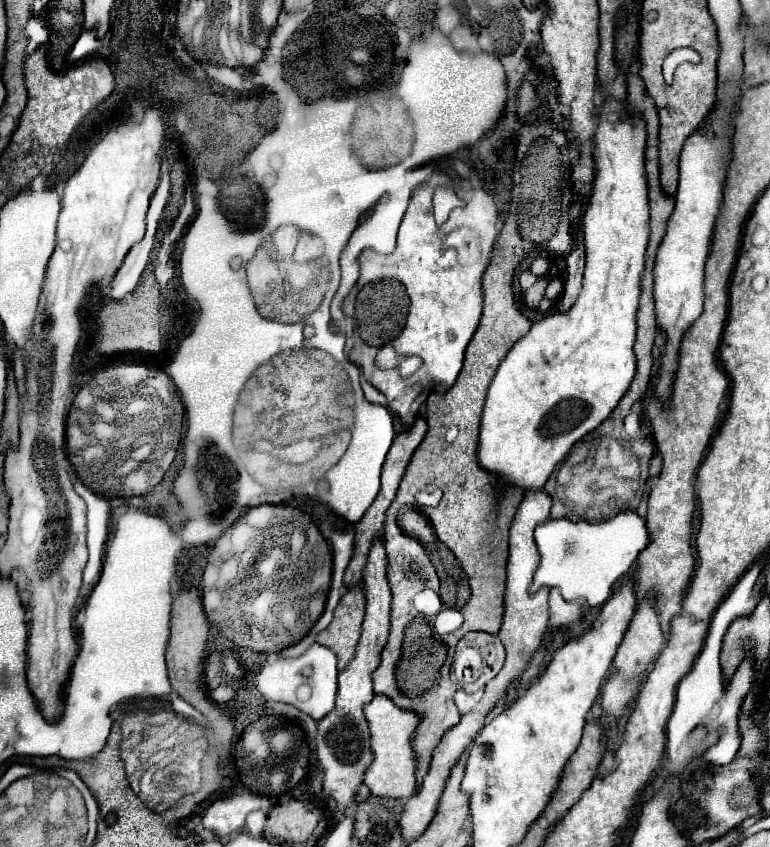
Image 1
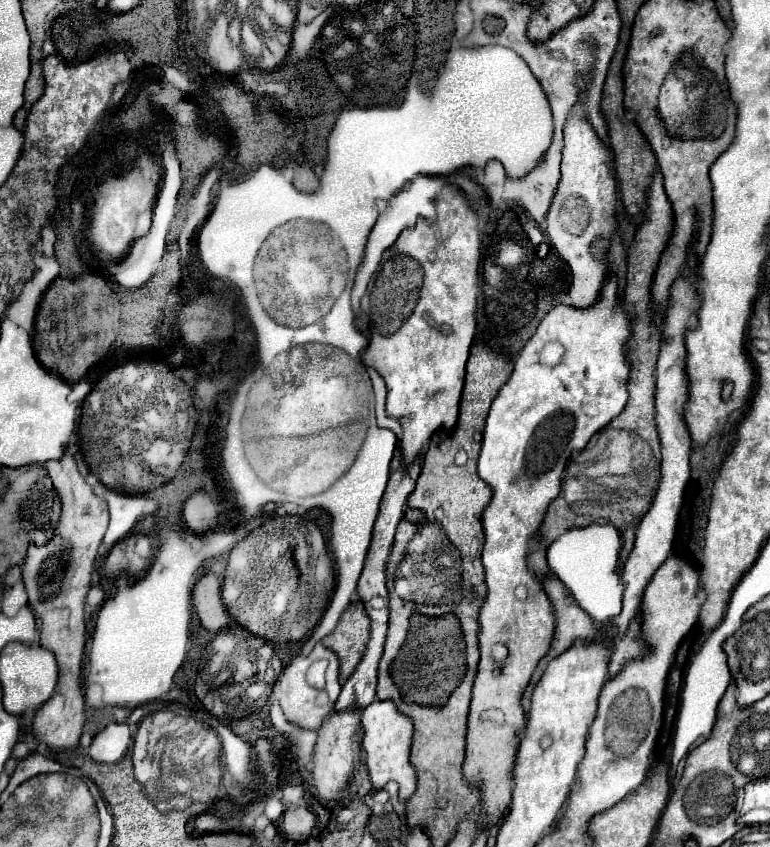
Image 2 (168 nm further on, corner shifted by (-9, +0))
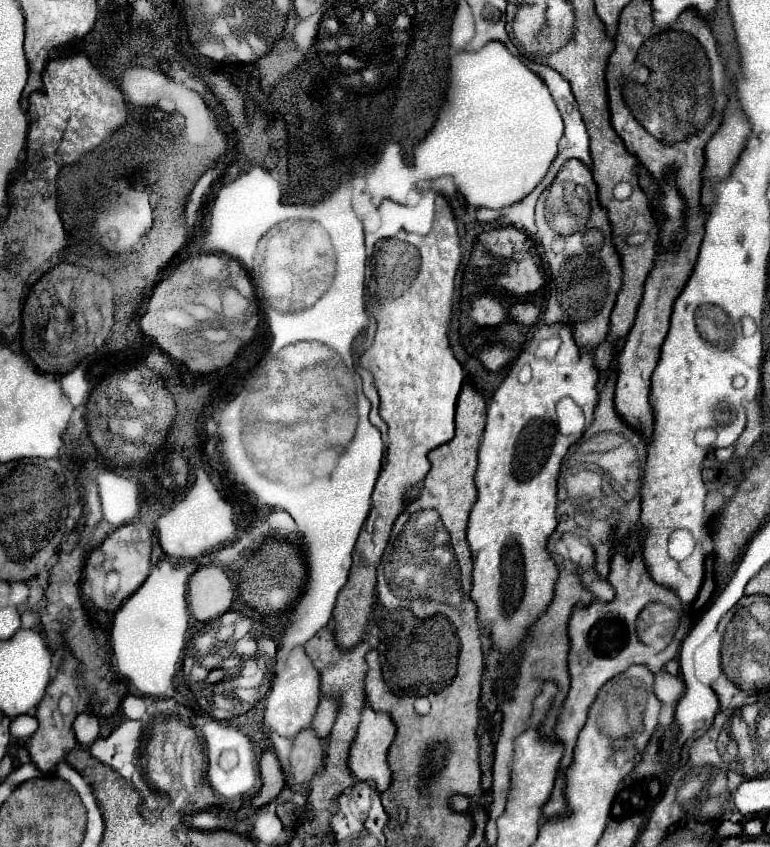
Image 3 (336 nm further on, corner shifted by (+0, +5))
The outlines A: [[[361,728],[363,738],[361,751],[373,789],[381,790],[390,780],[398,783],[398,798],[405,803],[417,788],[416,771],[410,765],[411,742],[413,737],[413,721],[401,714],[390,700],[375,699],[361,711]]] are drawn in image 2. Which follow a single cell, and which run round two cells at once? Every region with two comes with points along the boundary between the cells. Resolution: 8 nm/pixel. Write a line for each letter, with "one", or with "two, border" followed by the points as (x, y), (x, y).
A: one

